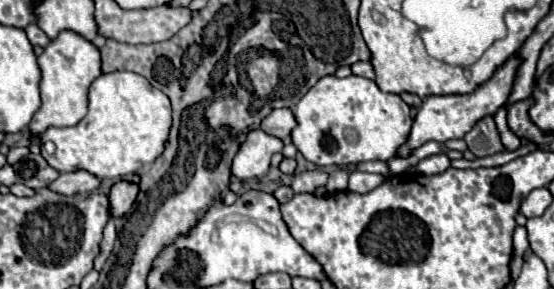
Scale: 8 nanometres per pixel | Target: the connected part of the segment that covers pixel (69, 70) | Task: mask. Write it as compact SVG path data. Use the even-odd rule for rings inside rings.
M61 32L49 42L37 62L41 68L41 108L29 124L35 144L39 144L37 134L49 126L75 126L87 114L87 90L101 74L101 54L99 48L89 40L83 40L83 36L75 36L75 32Z

